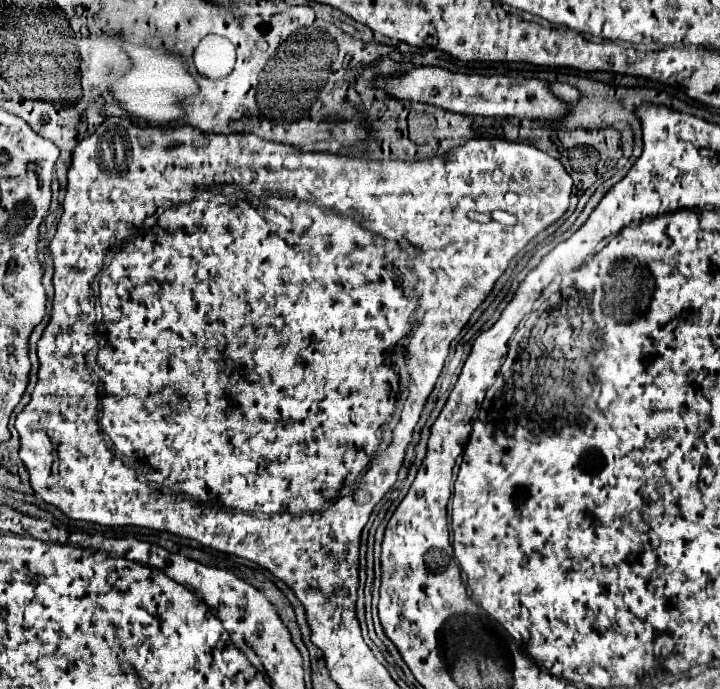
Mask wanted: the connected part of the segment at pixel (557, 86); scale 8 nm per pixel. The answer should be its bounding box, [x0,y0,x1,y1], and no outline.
[549,82,581,104]

